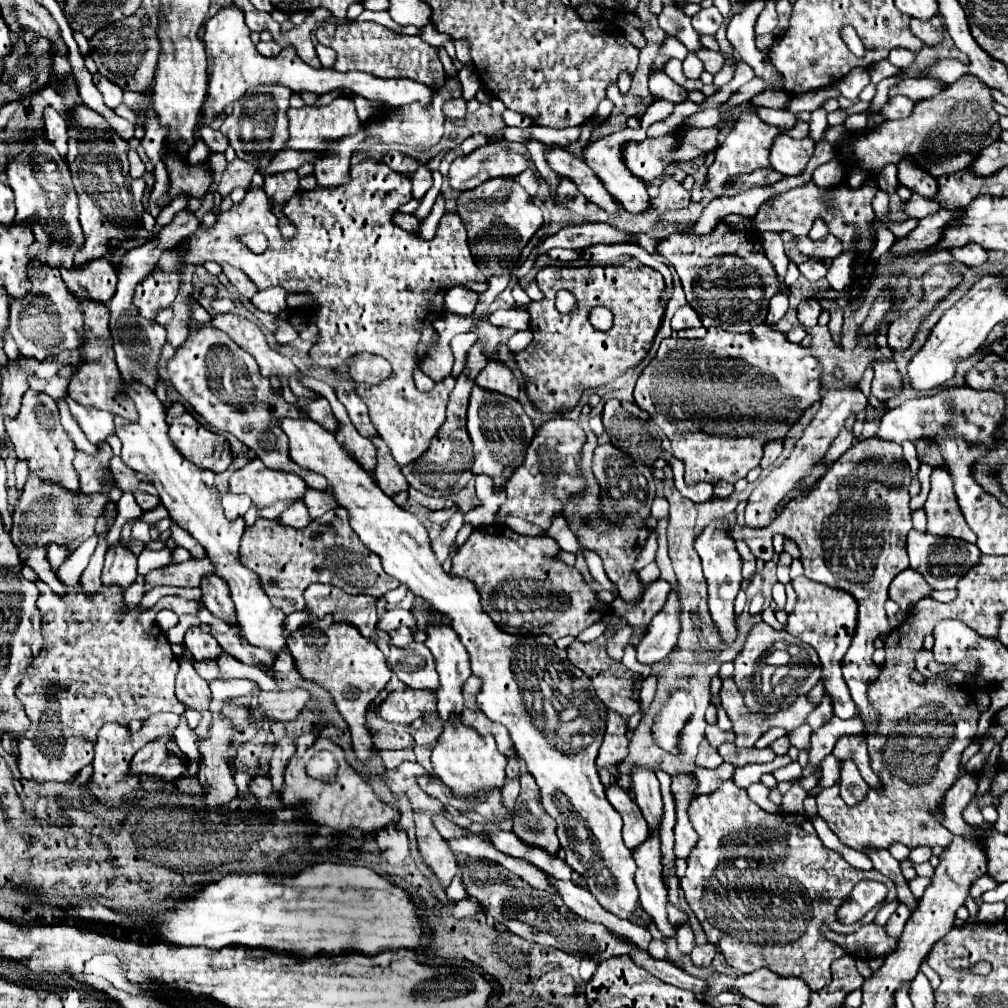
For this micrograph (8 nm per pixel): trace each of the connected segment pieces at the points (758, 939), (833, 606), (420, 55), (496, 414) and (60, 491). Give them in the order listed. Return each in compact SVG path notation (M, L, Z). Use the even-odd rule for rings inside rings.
M726 781L712 795L694 797L688 807L688 817L700 839L688 857L688 869L680 879L680 887L684 889L690 909L702 923L706 939L720 949L726 963L738 973L750 973L768 965L766 969L776 971L782 977L800 977L812 991L826 987L832 981L832 961L846 955L846 951L824 939L820 927L828 925L836 933L848 933L850 927L844 927L834 919L836 907L842 905L858 881L870 879L883 883L885 876L876 869L854 869L840 853L822 845L806 815L770 815L752 803L746 789L736 787L734 781Z
M804 575L794 579L794 591L798 595L798 603L794 611L788 615L786 631L816 649L822 663L822 679L826 685L826 693L832 695L834 715L838 719L854 719L856 707L852 703L852 697L848 695L848 685L842 679L840 661L852 643L852 631L856 631L856 601L846 591L826 587Z
M322 23L318 27L318 41L326 47L332 47L338 53L338 61L334 65L336 71L366 71L376 77L408 77L412 81L424 83L428 87L442 87L446 83L446 73L436 55L436 49L424 43L420 37L398 35L378 23L348 23L334 25Z
M474 387L468 407L468 435L474 445L472 473L490 475L494 491L500 491L510 475L516 471L516 467L520 467L534 433L536 429L532 425L532 419L524 413L522 405L516 399Z
M30 475L24 491L20 495L20 505L14 509L12 517L14 517L14 527L10 531L10 537L14 541L16 547L48 547L48 543L60 543L66 547L74 549L84 543L88 537L94 535L94 525L98 521L98 517L102 515L102 507L107 501L118 502L122 495L120 488L113 489L109 495L72 495L70 491L66 491L60 485L54 483L44 483L38 475ZM40 499L48 499L52 509L48 511L48 519L44 521L32 521L32 511L34 505Z

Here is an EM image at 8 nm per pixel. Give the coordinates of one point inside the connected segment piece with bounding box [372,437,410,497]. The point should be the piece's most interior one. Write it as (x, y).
(389, 477)

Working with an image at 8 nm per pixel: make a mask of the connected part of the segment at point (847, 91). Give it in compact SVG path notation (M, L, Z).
M854 67L844 79L838 81L838 89L842 91L844 97L852 99L852 101L858 101L858 93L870 83L870 75L866 69L862 67Z

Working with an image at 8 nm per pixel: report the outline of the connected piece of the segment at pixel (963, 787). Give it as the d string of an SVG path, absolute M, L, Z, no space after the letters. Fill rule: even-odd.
M966 773L948 789L944 799L940 801L938 809L944 815L942 823L954 835L964 835L964 831L968 831L968 825L962 819L962 811L974 797L974 791L976 791L976 777L972 773Z

